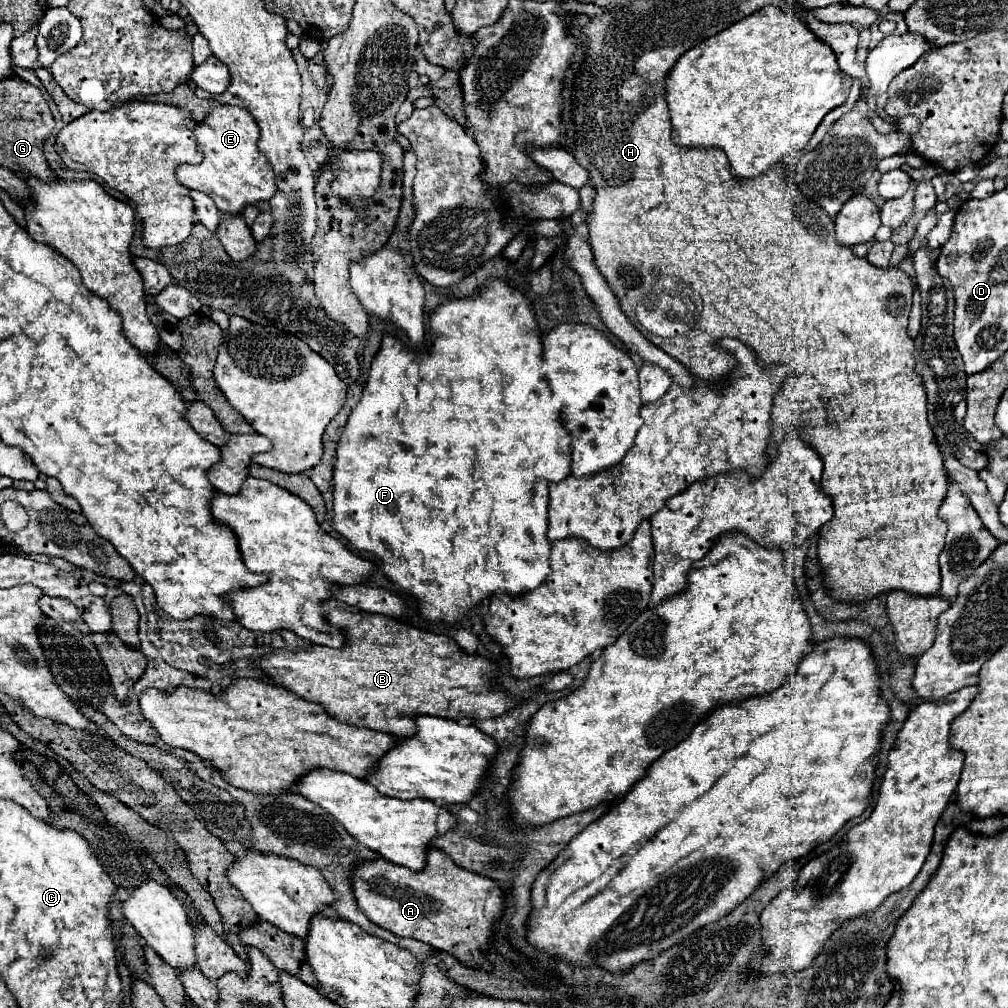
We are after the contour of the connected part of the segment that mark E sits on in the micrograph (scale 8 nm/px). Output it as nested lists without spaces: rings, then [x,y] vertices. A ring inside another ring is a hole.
[[[218,105],[202,123],[198,123],[194,135],[204,153],[204,161],[200,165],[180,165],[176,169],[176,177],[182,185],[210,195],[216,207],[228,215],[242,215],[248,205],[258,205],[258,201],[270,201],[274,197],[278,191],[276,177],[266,155],[258,149],[260,131],[246,109]]]

